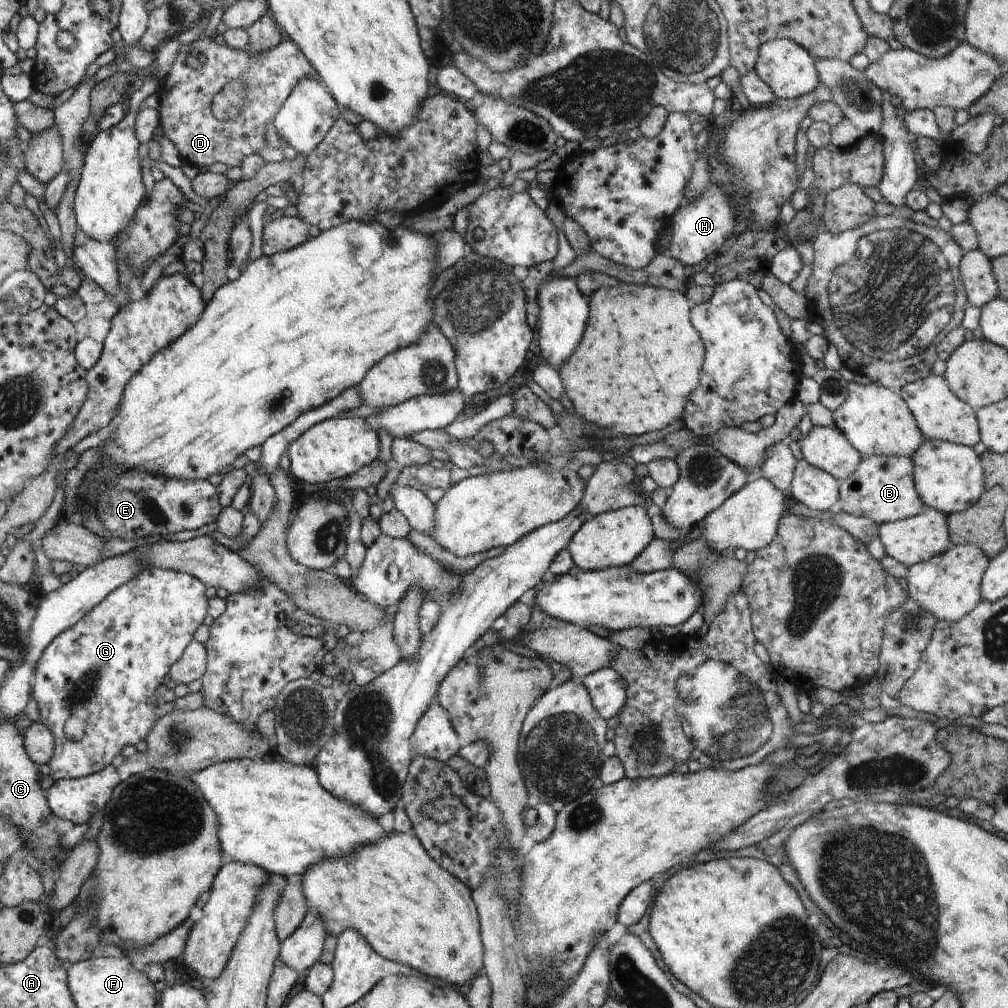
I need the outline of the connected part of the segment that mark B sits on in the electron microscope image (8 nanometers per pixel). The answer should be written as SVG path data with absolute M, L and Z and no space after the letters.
M869 456L863 458L856 470L843 480L840 485L839 498L843 501L843 511L855 517L868 517L879 525L907 519L920 514L925 507L920 495L916 492L913 479L914 463L912 458L899 456Z

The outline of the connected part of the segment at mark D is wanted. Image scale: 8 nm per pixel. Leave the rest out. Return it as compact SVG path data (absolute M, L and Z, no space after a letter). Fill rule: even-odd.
M198 38L190 46L180 45L172 69L162 79L158 92L155 92L159 98L159 126L164 130L165 136L176 145L184 161L196 167L209 167L215 162L223 162L228 164L228 167L240 167L246 156L258 154L260 147L268 146L264 139L266 124L273 122L274 115L281 109L283 102L294 92L295 86L300 81L313 77L318 78L318 82L321 82L315 67L311 65L311 62L308 62L300 47L290 39L284 39L284 42L270 49L267 53L256 54L253 57L247 50L232 49L226 45L218 46L212 38L204 38L204 40ZM190 50L198 50L199 56L205 57L204 65L200 66L198 70L191 68L186 62L186 55ZM233 80L242 81L247 86L249 92L248 104L244 106L240 116L232 121L221 121L213 115L211 104L214 95Z

